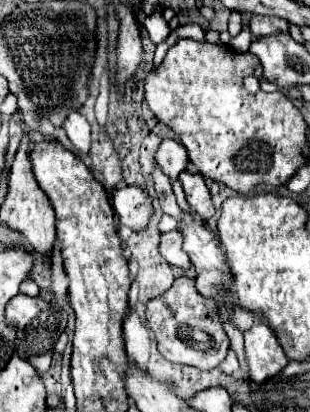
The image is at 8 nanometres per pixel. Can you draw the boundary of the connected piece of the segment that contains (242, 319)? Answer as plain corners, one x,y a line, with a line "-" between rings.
233,301
233,309
235,309
233,323
237,323
241,331
247,331
253,325
253,315
247,315
247,311
243,311
241,307
235,307
235,301

